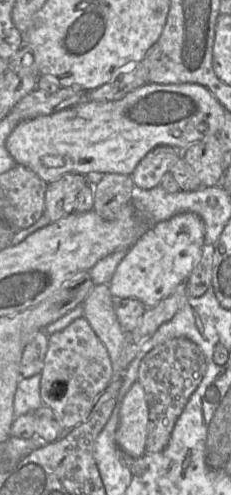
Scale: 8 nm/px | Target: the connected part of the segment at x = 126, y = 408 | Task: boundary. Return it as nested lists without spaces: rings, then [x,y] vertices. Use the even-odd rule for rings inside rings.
[[[136,381],[123,399],[115,433],[117,445],[131,457],[146,453],[148,416],[144,390]]]

